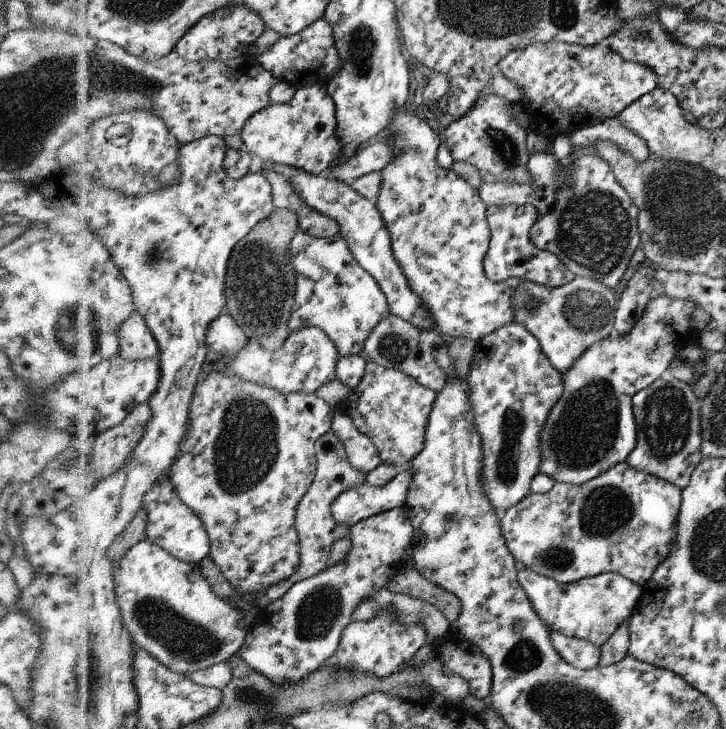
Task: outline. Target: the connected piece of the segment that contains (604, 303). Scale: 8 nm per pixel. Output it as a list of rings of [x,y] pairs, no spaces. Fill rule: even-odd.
[[[575,277],[574,281],[562,287],[546,287],[527,279],[520,280],[520,284],[514,289],[513,294],[518,299],[513,308],[514,322],[520,323],[540,340],[541,350],[563,376],[576,365],[586,351],[608,338],[612,326],[616,326],[614,292],[609,287],[600,286],[603,285],[596,280]],[[530,298],[536,298],[540,302],[532,311],[526,309],[526,300]]]

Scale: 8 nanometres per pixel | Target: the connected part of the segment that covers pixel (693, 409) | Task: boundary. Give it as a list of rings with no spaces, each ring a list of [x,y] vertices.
[[[659,377],[653,385],[636,392],[632,396],[632,411],[636,422],[637,444],[633,453],[629,455],[627,466],[633,470],[656,476],[672,483],[681,490],[689,486],[692,475],[704,456],[701,454],[701,400],[694,395],[693,388],[684,382],[671,377]]]

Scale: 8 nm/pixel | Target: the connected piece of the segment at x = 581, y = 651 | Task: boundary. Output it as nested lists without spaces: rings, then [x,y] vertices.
[[[550,629],[554,648],[558,655],[580,671],[592,671],[599,667],[601,661],[601,648],[589,641],[566,637]]]

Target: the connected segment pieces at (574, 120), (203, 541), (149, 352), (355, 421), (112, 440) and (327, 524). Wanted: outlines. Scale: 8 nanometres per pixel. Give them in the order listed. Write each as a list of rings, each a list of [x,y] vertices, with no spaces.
[[[533,41],[506,54],[497,68],[522,90],[525,98],[521,105],[531,118],[531,129],[548,143],[561,135],[571,136],[581,128],[616,118],[643,95],[658,88],[656,74],[622,59],[605,42],[584,47],[563,41]]]
[[[165,477],[145,499],[149,510],[148,535],[151,542],[157,543],[183,562],[200,564],[213,552],[213,540],[200,515],[193,510],[178,493],[173,479]]]
[[[137,311],[121,327],[121,356],[130,361],[156,359],[161,354],[161,344],[150,329],[144,315]]]
[[[368,361],[365,378],[352,390],[339,410],[351,419],[352,426],[356,427],[358,432],[376,446],[381,463],[402,470],[425,448],[430,416],[436,406],[437,396],[436,391],[421,386],[404,371]]]
[[[147,403],[138,406],[138,409],[135,409],[122,425],[116,426],[114,429],[98,436],[94,456],[89,464],[95,475],[95,485],[118,473],[129,462],[138,449],[140,442],[145,438],[152,418],[153,411],[150,404]]]
[[[330,430],[321,441],[317,443],[318,471],[313,489],[301,501],[297,515],[297,530],[300,534],[301,545],[301,566],[298,571],[286,581],[274,584],[268,591],[267,596],[272,602],[284,599],[294,586],[307,579],[319,576],[332,565],[331,550],[336,542],[349,536],[350,528],[341,525],[333,518],[333,506],[343,493],[361,486],[366,482],[366,476],[357,470],[348,460],[348,452],[345,450],[344,443],[339,433]]]

